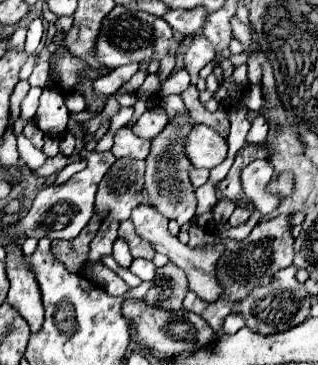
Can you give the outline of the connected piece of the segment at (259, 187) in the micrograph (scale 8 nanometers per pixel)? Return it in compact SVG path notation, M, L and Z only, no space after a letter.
M254 160L254 162L250 162L242 170L242 176L240 176L244 194L252 200L252 204L262 214L270 214L280 202L278 196L272 196L268 192L268 184L270 184L272 176L274 176L274 170L272 170L268 160Z

